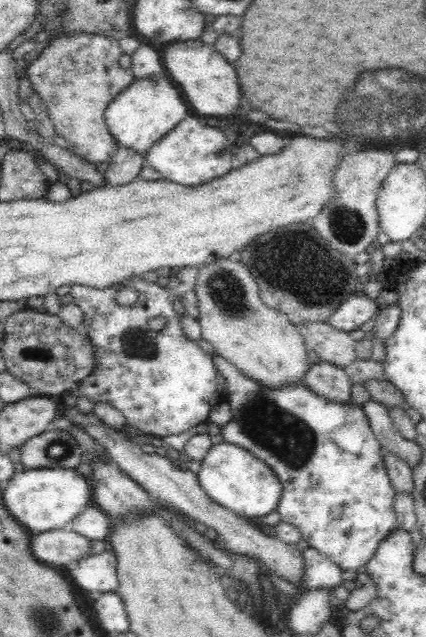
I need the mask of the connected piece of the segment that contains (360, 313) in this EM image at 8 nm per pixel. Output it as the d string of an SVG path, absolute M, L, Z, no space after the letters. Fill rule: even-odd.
M359 292L354 297L342 301L330 315L328 322L336 329L345 332L354 331L373 316L376 317L378 309L381 308L374 299Z

